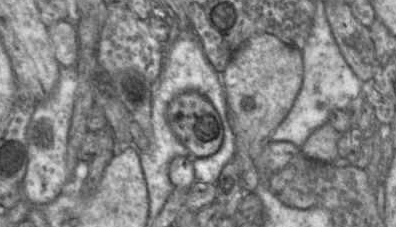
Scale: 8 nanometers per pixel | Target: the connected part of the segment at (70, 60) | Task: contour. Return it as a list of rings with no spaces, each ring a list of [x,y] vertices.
[[[59,20],[48,27],[48,34],[59,65],[75,67],[79,49],[75,24],[67,20]]]

